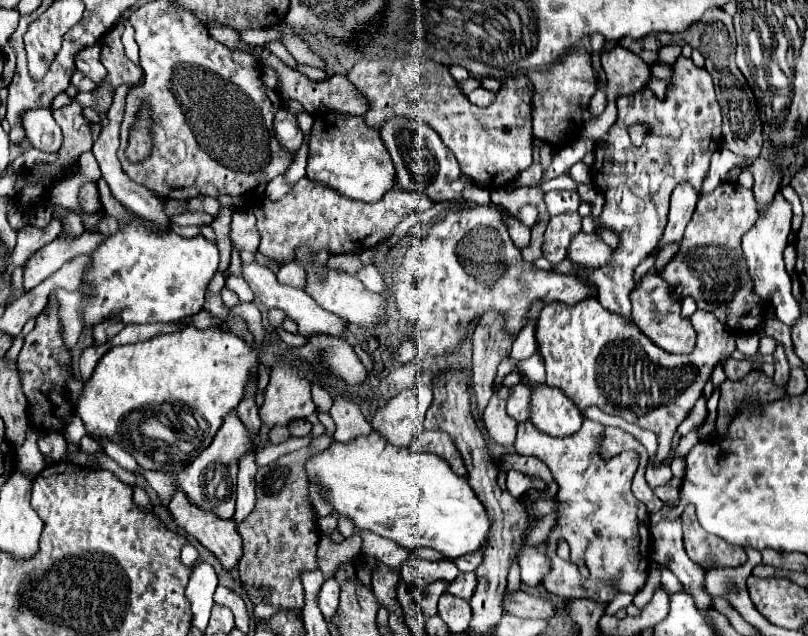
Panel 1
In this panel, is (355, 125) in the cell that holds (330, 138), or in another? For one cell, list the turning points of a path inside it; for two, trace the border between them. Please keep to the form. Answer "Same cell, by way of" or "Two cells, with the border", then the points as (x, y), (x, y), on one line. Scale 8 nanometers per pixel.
Same cell, by way of (344, 135)

